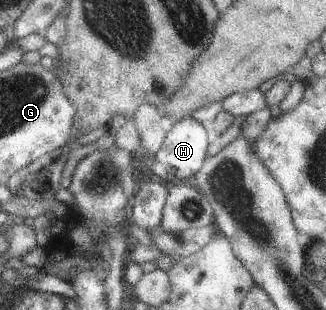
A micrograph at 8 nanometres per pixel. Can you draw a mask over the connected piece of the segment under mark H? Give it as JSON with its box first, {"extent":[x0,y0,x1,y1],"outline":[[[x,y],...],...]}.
{"extent":[152,117,212,182],"outline":[[[192,117],[180,119],[166,134],[160,149],[155,153],[152,172],[173,182],[192,177],[207,158],[206,150],[212,137],[208,124],[199,123]]]}

